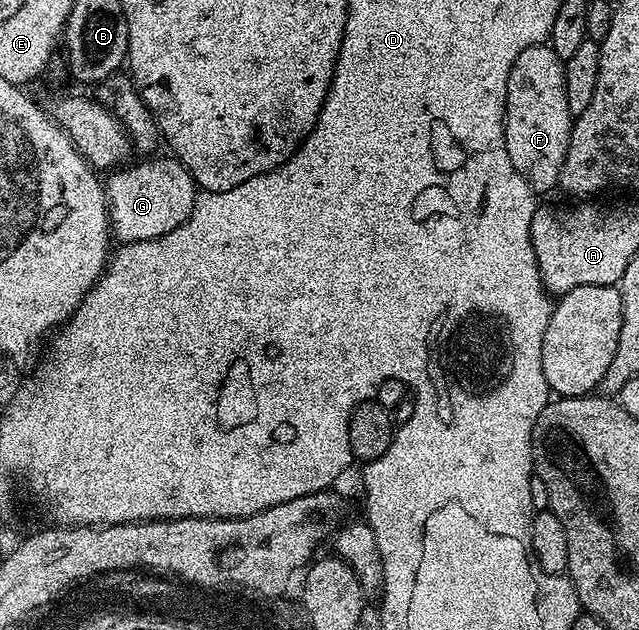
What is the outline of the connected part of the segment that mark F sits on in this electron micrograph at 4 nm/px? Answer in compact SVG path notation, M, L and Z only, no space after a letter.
M549 44L533 45L520 55L516 55L516 63L512 63L506 88L506 146L508 159L512 159L512 167L524 180L534 188L535 194L543 195L558 184L558 176L564 167L564 159L570 146L570 126L572 118L568 111L568 95L564 91L564 61L556 55Z

